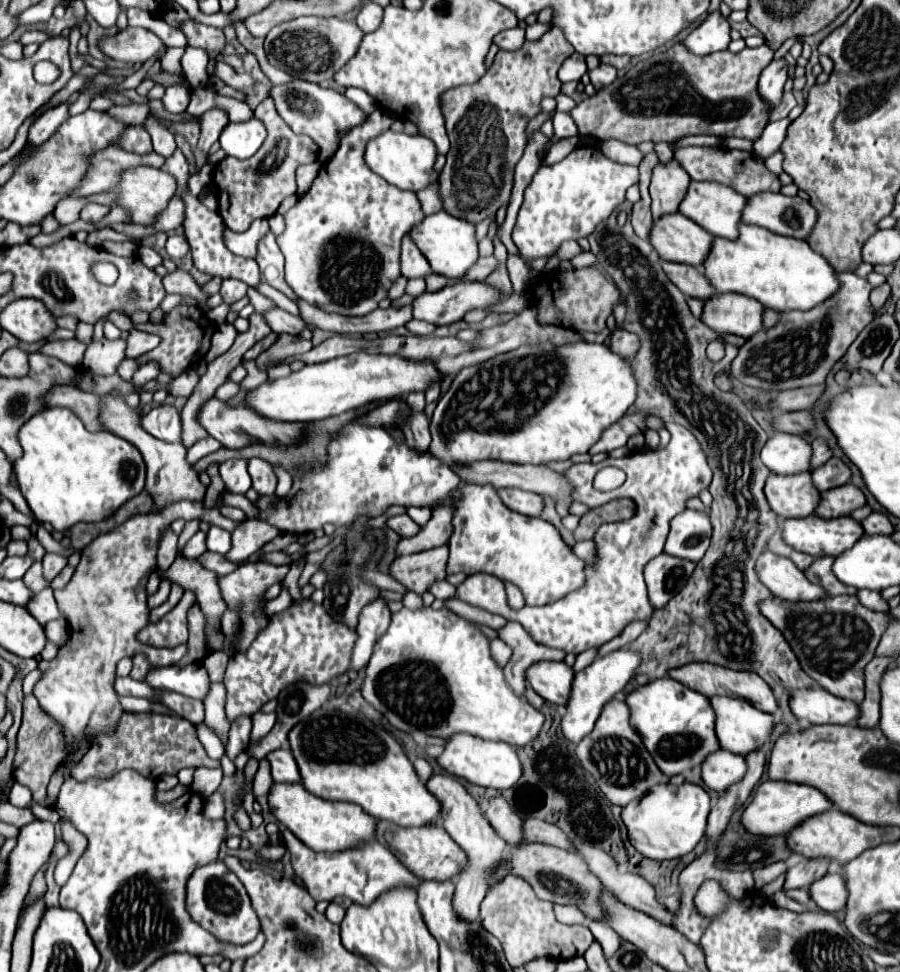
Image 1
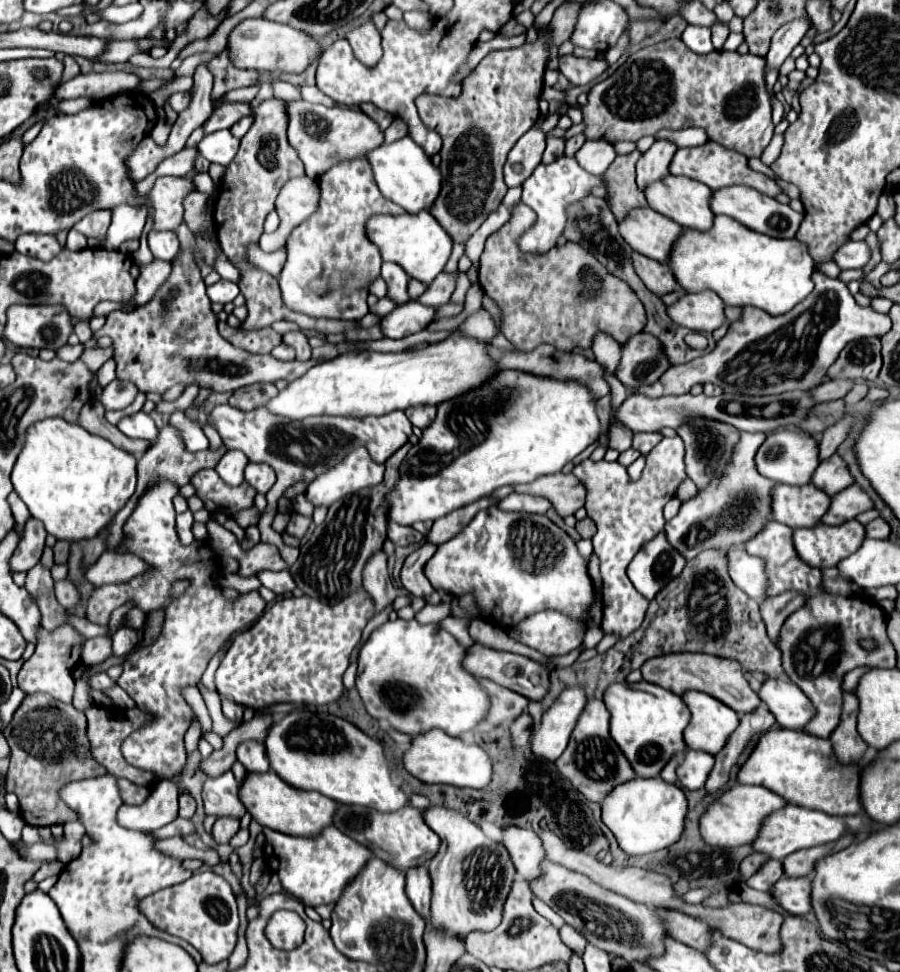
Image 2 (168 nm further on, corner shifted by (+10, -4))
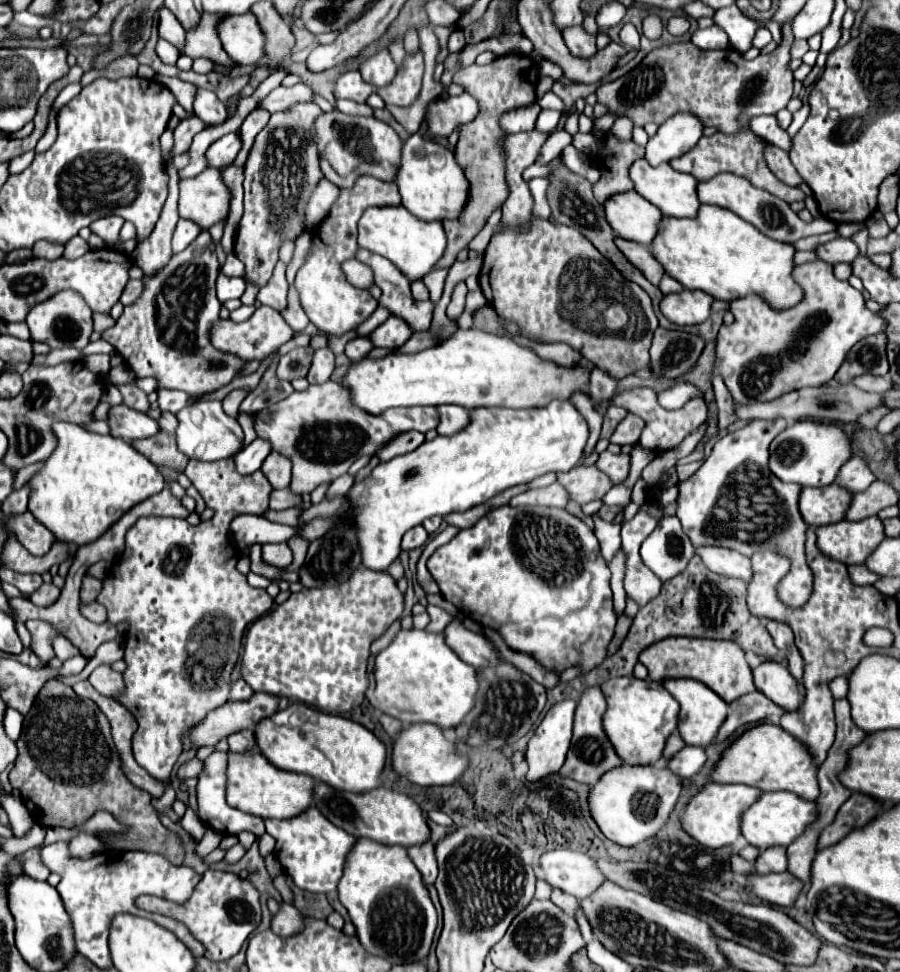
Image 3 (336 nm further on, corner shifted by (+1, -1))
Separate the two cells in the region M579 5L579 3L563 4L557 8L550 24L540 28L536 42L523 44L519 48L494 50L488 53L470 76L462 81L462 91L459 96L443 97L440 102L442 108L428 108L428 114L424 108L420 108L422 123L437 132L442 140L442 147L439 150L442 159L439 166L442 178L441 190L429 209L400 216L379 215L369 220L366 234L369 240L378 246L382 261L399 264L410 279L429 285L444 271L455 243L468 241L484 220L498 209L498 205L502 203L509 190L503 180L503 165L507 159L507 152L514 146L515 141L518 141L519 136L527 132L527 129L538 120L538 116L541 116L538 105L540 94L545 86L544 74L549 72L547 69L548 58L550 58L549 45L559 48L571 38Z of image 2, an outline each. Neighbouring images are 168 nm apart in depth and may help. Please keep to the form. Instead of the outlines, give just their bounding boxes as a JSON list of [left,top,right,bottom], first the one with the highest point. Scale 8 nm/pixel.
[[420,3,579,243],[366,209,455,285]]

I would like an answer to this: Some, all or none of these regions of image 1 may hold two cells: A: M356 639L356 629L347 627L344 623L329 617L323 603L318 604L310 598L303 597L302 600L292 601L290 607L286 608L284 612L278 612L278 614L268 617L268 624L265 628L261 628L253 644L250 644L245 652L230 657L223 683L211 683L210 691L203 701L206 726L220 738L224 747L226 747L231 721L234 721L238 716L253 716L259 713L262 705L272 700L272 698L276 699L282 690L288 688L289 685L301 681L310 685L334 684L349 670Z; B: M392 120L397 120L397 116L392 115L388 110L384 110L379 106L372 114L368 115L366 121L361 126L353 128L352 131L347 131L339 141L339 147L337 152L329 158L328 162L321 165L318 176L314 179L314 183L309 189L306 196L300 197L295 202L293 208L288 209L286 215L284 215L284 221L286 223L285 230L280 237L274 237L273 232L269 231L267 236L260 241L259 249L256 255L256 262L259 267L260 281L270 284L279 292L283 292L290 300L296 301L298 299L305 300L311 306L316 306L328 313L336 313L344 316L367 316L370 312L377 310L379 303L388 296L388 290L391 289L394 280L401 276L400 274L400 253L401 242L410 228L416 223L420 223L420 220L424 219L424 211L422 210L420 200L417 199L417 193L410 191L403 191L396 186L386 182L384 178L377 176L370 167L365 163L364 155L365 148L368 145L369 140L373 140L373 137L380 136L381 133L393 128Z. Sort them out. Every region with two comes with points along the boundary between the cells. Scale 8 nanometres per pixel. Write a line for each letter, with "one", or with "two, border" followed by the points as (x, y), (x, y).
A: two, border (223, 682), (225, 689), (224, 711), (230, 721)
B: two, border (277, 237), (277, 246), (284, 258), (285, 282), (298, 298)

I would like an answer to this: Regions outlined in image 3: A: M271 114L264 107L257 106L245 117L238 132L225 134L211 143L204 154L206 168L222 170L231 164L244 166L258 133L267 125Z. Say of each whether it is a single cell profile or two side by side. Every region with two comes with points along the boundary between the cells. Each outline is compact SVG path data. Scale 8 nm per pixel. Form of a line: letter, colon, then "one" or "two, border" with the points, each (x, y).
A: two, border (238, 132), (241, 146), (232, 163)

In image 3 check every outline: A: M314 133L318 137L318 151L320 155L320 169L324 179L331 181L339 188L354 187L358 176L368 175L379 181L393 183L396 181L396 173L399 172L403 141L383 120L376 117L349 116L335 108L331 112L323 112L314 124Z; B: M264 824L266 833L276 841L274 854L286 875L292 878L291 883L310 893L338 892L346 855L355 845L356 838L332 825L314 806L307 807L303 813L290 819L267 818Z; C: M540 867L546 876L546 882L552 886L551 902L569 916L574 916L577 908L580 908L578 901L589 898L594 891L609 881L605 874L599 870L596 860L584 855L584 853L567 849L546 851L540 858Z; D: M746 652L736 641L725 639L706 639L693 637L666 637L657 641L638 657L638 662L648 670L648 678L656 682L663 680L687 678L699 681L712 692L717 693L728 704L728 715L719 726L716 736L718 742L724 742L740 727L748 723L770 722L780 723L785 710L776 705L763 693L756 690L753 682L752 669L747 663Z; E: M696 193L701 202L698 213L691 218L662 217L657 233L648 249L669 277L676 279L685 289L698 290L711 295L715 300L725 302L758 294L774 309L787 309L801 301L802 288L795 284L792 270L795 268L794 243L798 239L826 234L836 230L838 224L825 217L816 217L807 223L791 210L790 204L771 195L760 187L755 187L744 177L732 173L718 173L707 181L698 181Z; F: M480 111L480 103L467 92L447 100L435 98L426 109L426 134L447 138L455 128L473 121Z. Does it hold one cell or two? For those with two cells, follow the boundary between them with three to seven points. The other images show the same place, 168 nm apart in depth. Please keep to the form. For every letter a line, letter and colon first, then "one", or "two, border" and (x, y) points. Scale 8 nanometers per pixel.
A: one
B: one
C: two, border (552, 888), (558, 887), (578, 900)
D: two, border (755, 690), (736, 697), (728, 704)
E: two, border (702, 204), (722, 206), (750, 222), (766, 236), (793, 244)
F: one

